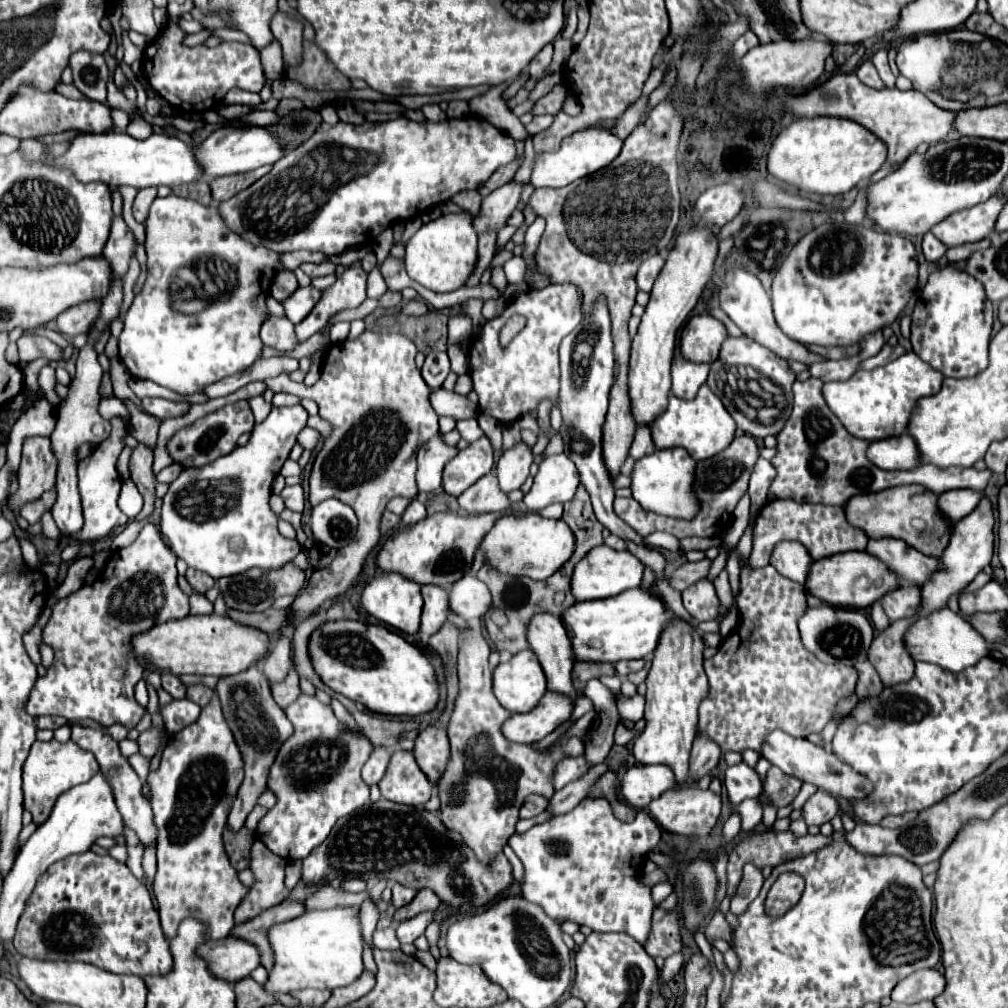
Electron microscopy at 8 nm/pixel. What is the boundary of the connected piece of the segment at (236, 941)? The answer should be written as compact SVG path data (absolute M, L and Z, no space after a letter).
M228 936L224 940L208 940L202 946L202 956L210 960L210 968L224 980L238 982L250 976L260 966L260 950L242 938Z

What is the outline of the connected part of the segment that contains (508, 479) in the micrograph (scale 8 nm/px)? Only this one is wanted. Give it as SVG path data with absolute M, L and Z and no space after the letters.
M524 442L516 444L510 450L504 450L496 466L496 478L500 490L504 494L518 490L530 474L530 464L532 464L532 452Z

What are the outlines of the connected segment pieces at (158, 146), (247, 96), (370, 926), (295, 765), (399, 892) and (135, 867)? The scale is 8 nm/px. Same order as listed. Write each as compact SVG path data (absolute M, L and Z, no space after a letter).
M104 132L104 134L82 134L72 140L70 150L54 160L62 168L72 168L74 176L82 182L104 182L108 186L180 186L198 182L202 176L202 166L196 158L196 148L184 144L178 138L168 138L162 134L152 134L146 140L136 140L126 132Z
M234 88L224 96L224 104L260 104L260 96Z
M370 900L362 902L362 934L364 934L364 940L368 942L370 948L374 948L374 944L372 944L372 932L376 928L378 914L380 914L378 908Z
M300 694L284 712L294 732L280 746L270 766L268 788L276 794L278 802L258 822L256 838L284 860L304 860L326 840L338 818L370 800L360 770L370 758L374 744L362 732L342 728L332 708L316 696Z
M392 884L392 904L394 904L394 908L402 908L402 906L410 904L414 896L416 896L414 888L408 888L408 886L402 886L402 884Z
M124 826L124 846L126 846L126 852L128 852L126 866L130 868L130 872L132 872L136 878L142 878L142 876L144 876L144 872L142 872L140 860L142 860L144 846L140 844L138 836L134 836L134 830L130 830L128 826Z

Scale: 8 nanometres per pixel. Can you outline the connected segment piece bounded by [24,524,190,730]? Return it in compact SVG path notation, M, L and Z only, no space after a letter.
M146 524L138 538L120 550L114 550L92 584L62 598L54 608L48 624L44 626L44 642L56 650L54 664L48 668L44 678L34 684L26 712L30 716L62 716L66 720L92 718L102 726L122 724L132 730L144 716L144 708L134 698L134 686L142 678L142 664L134 654L132 640L138 632L148 632L156 624L164 624L172 618L184 618L188 614L188 596L180 590L176 580L176 556L166 546L160 530L154 524Z

